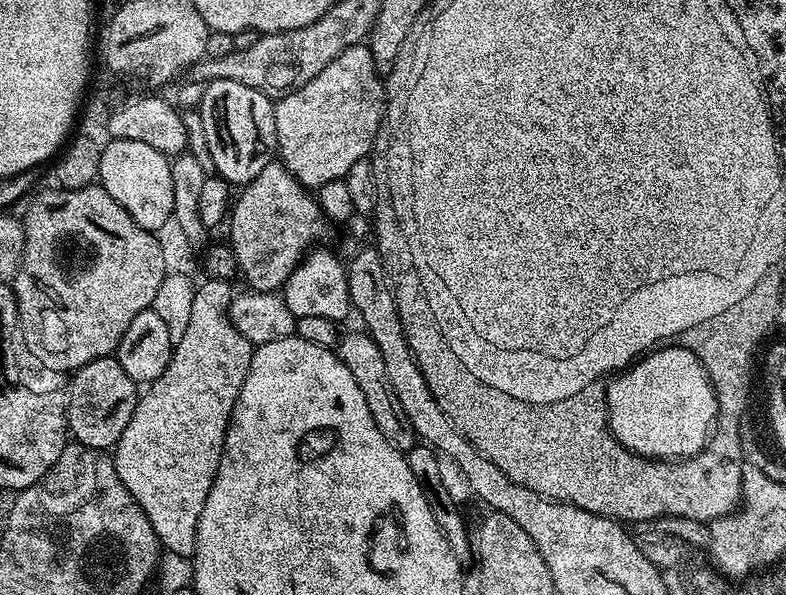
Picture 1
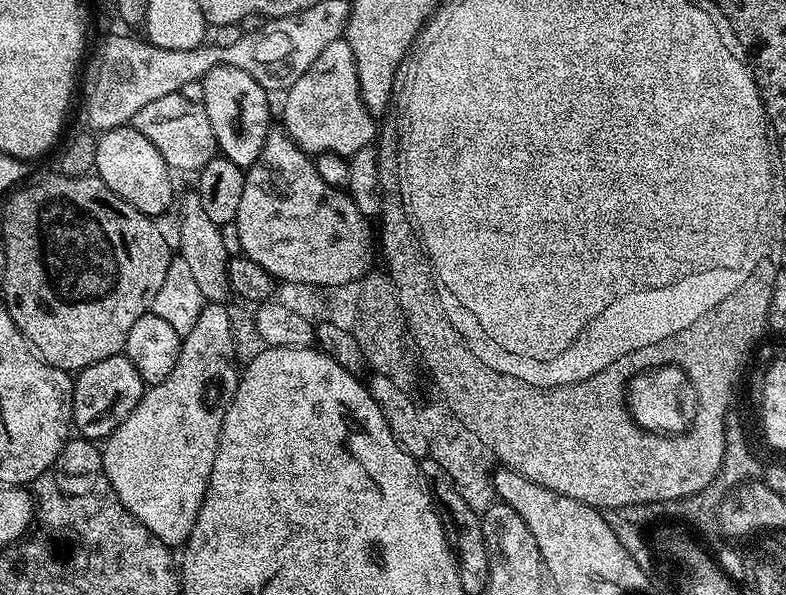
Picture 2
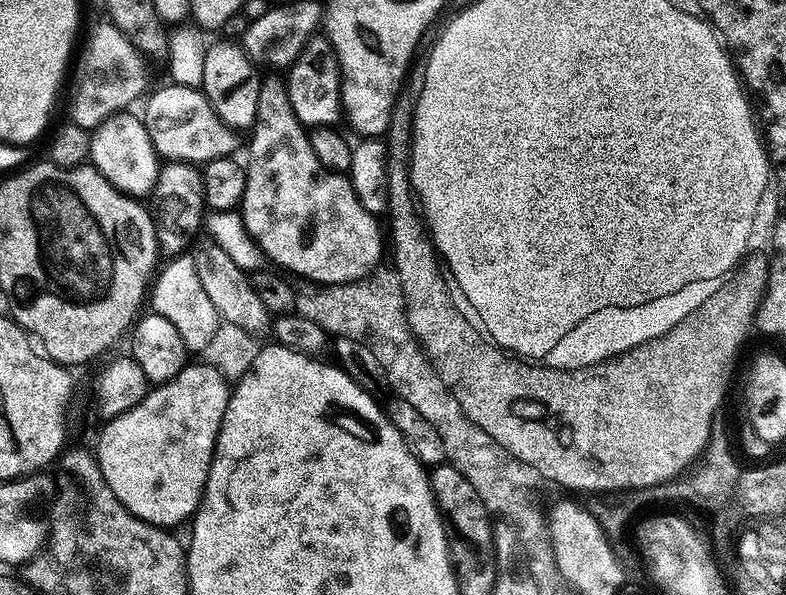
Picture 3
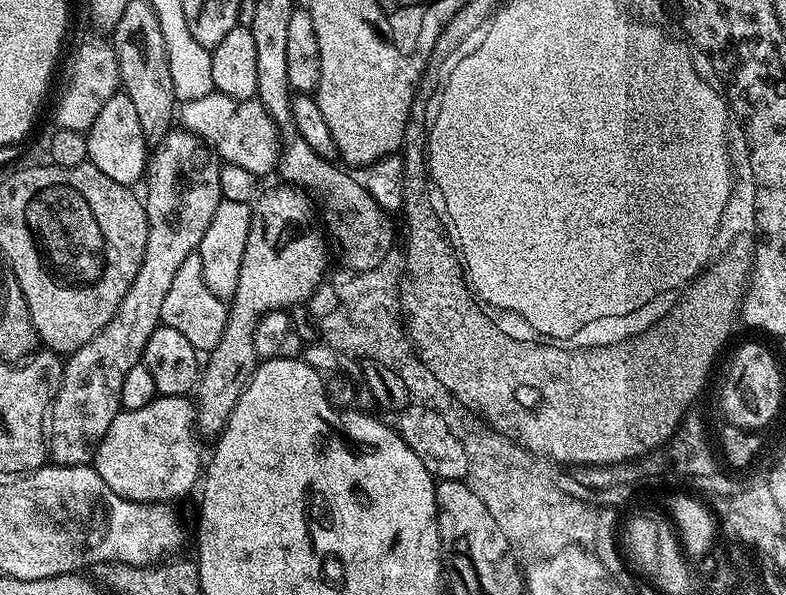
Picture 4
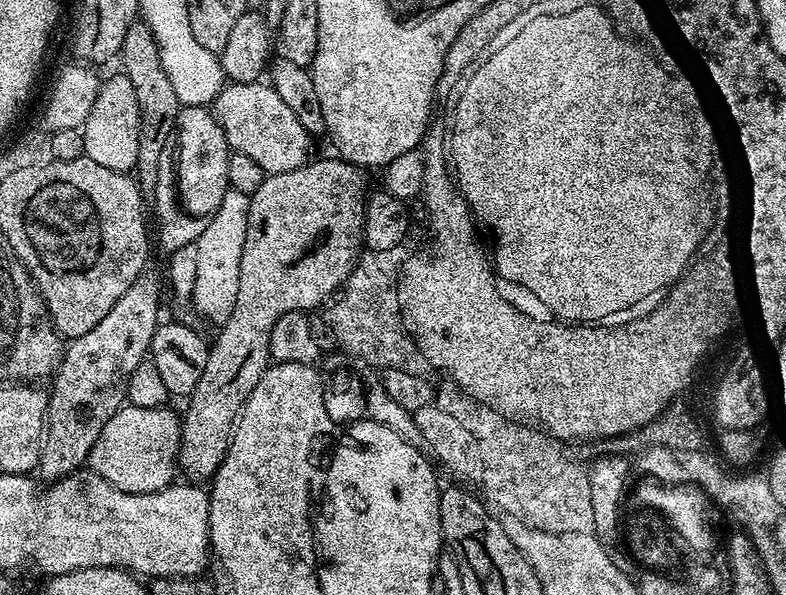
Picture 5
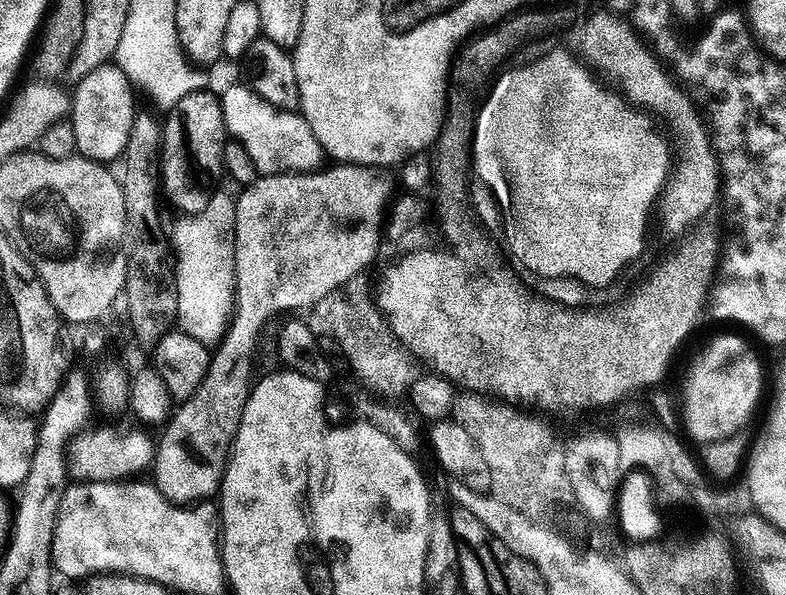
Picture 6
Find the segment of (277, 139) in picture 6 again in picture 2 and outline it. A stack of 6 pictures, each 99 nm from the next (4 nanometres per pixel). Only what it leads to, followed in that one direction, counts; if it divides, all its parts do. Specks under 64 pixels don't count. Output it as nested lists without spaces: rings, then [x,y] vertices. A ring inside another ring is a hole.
[[[166,94],[166,98],[158,98],[155,102],[142,106],[142,110],[138,110],[134,126],[146,134],[150,142],[154,142],[154,150],[158,150],[169,169],[175,171],[177,168],[180,172],[199,173],[200,168],[206,166],[206,162],[210,162],[218,152],[214,130],[203,103],[196,101],[195,104],[188,94]]]

